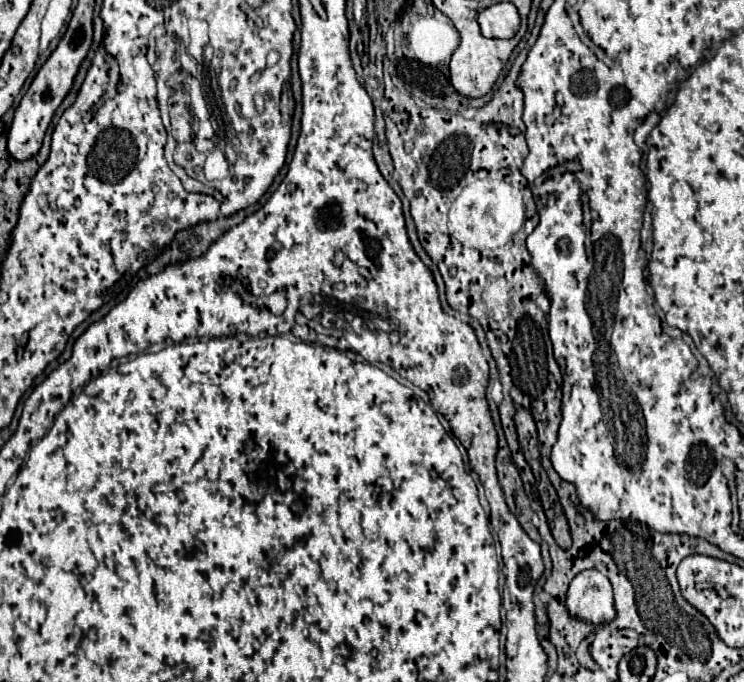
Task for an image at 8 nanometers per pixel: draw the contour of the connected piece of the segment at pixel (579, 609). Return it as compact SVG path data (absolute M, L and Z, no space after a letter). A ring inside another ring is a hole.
M583 570L581 574L577 574L569 586L569 592L567 592L567 608L573 616L581 618L581 620L587 620L587 622L595 622L595 624L601 624L601 622L609 622L615 618L615 608L613 608L613 590L611 590L611 584L609 580L597 572L597 570ZM577 582L583 584L583 588L579 590L577 588Z

